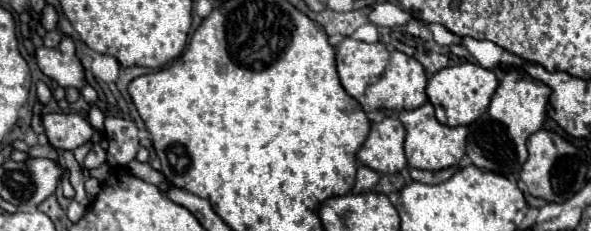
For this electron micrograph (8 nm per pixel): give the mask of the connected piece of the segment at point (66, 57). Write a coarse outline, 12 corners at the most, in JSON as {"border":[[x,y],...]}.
{"border":[[75,43],[35,49],[39,69],[61,87],[85,85]]}

